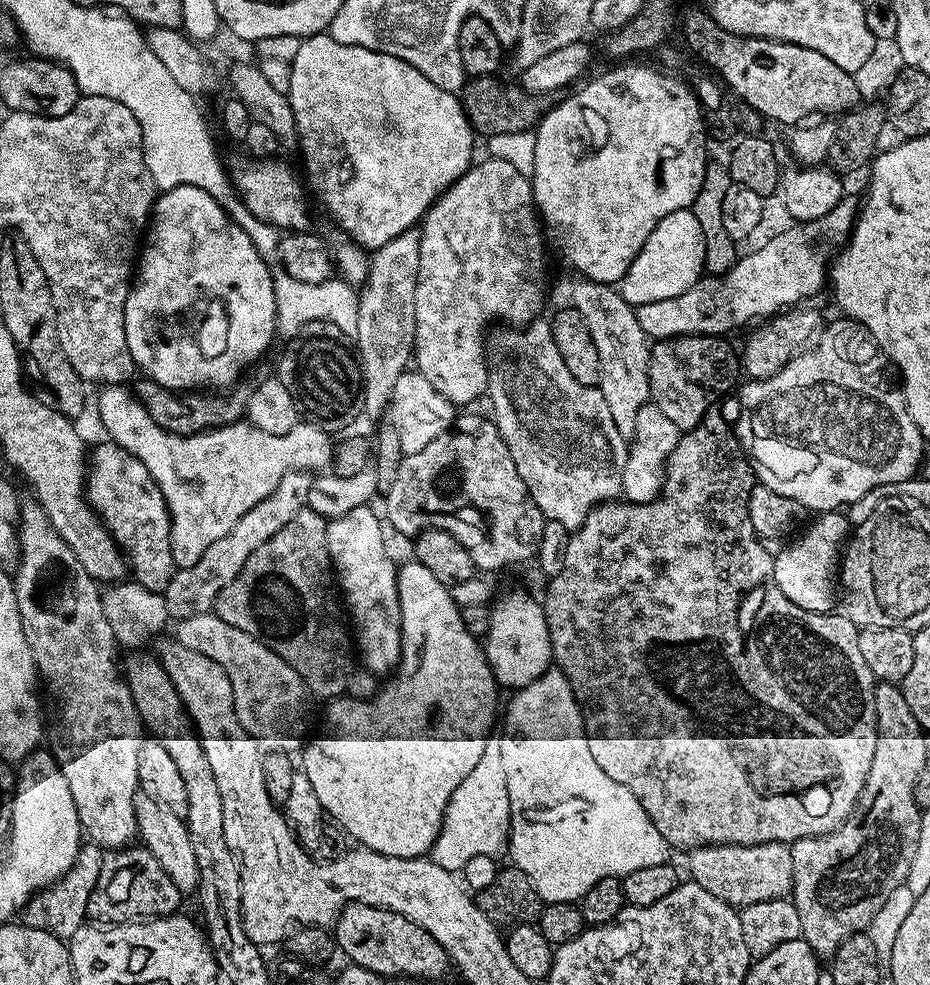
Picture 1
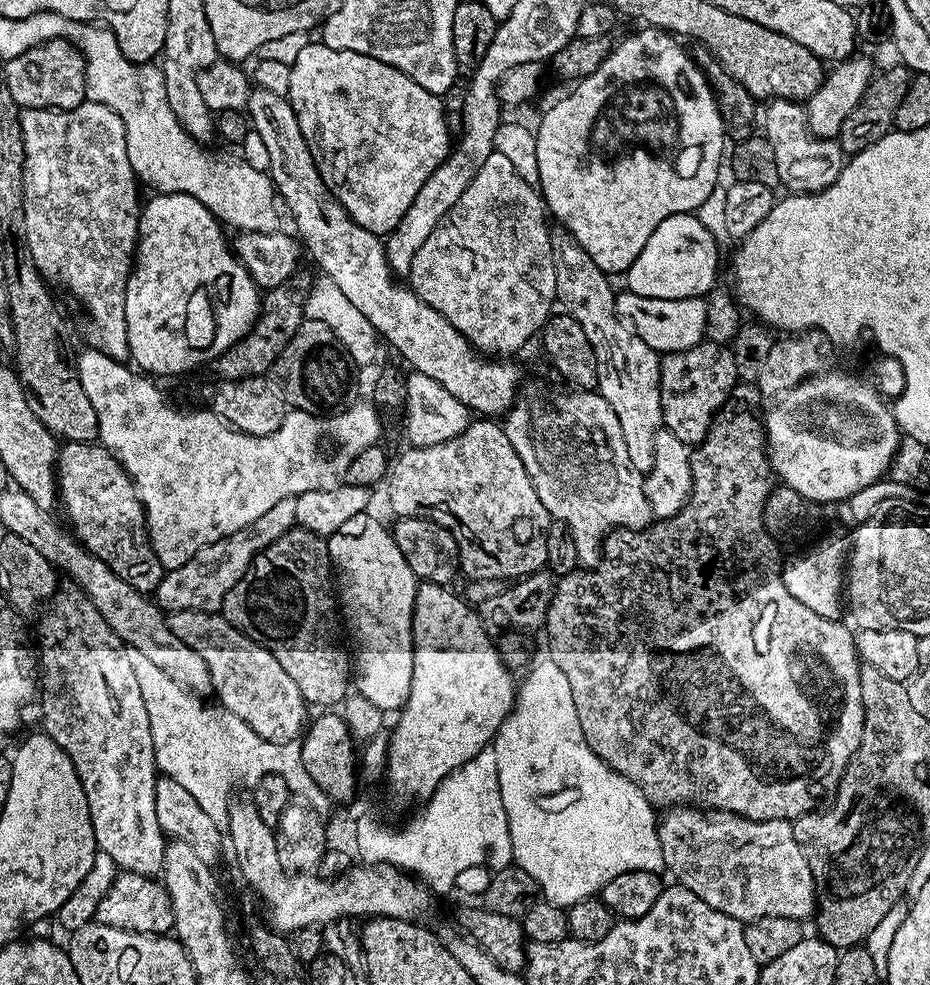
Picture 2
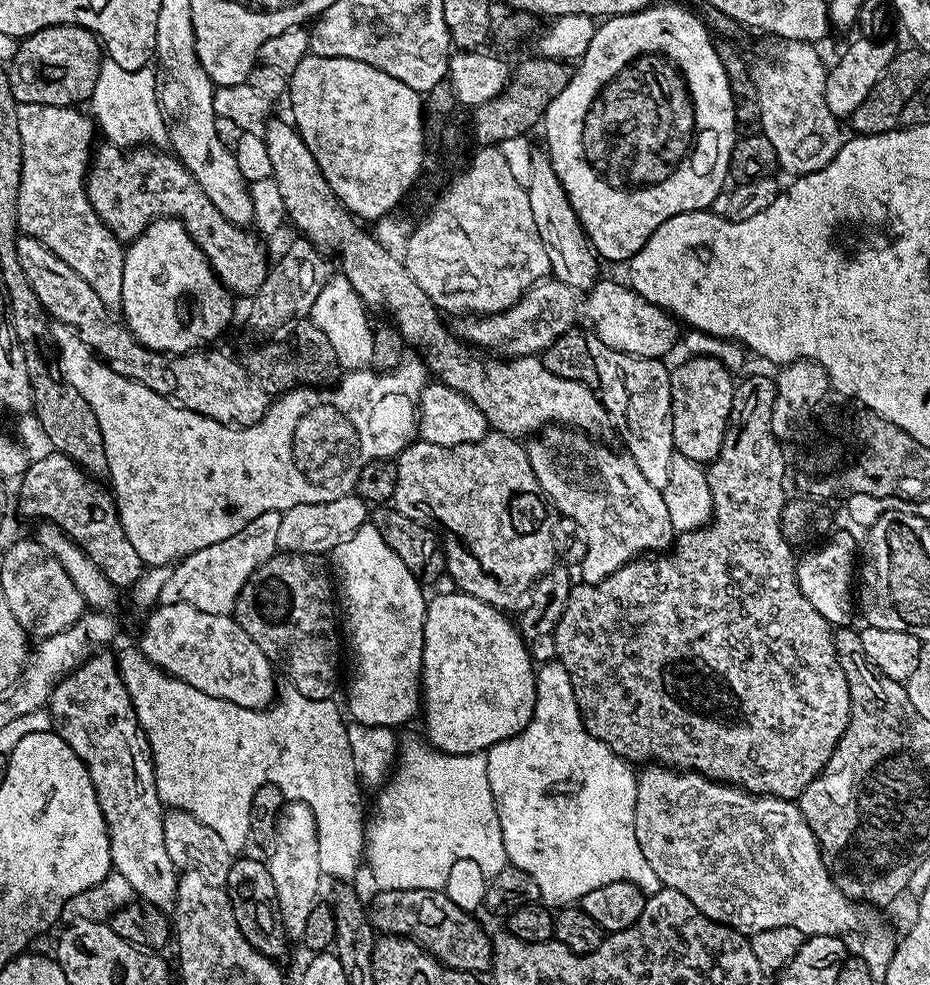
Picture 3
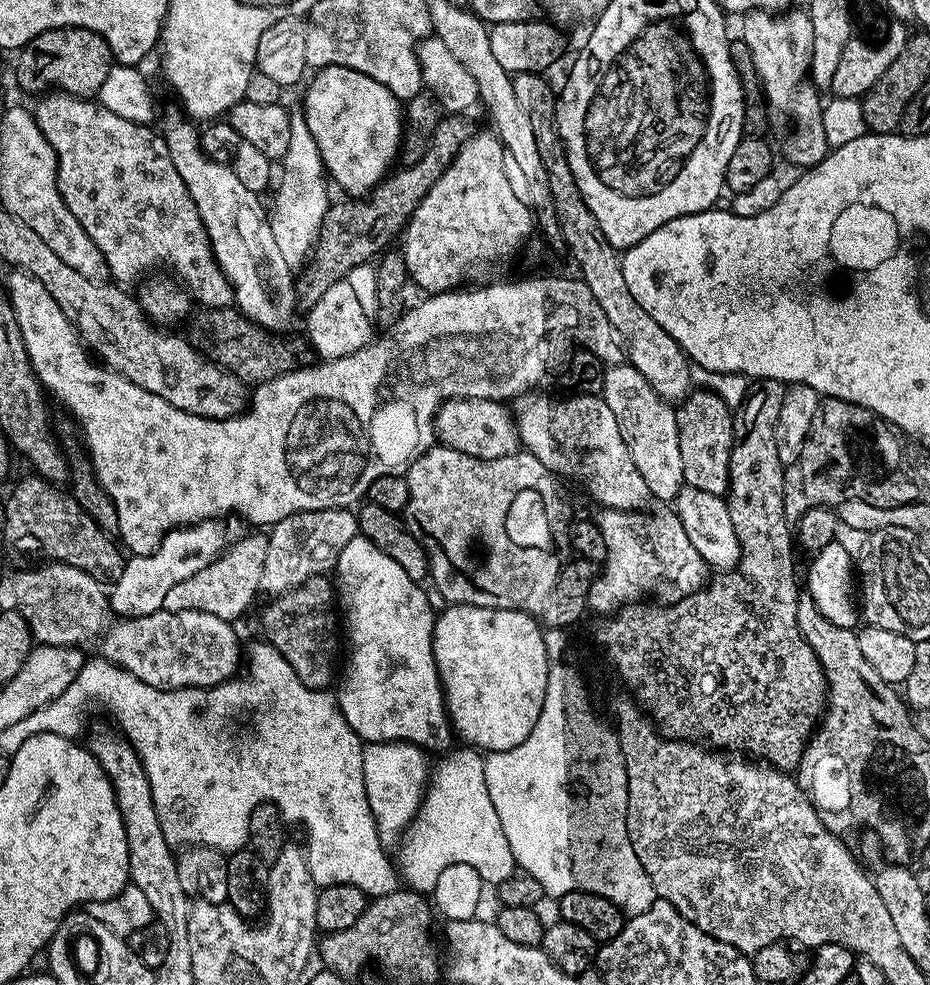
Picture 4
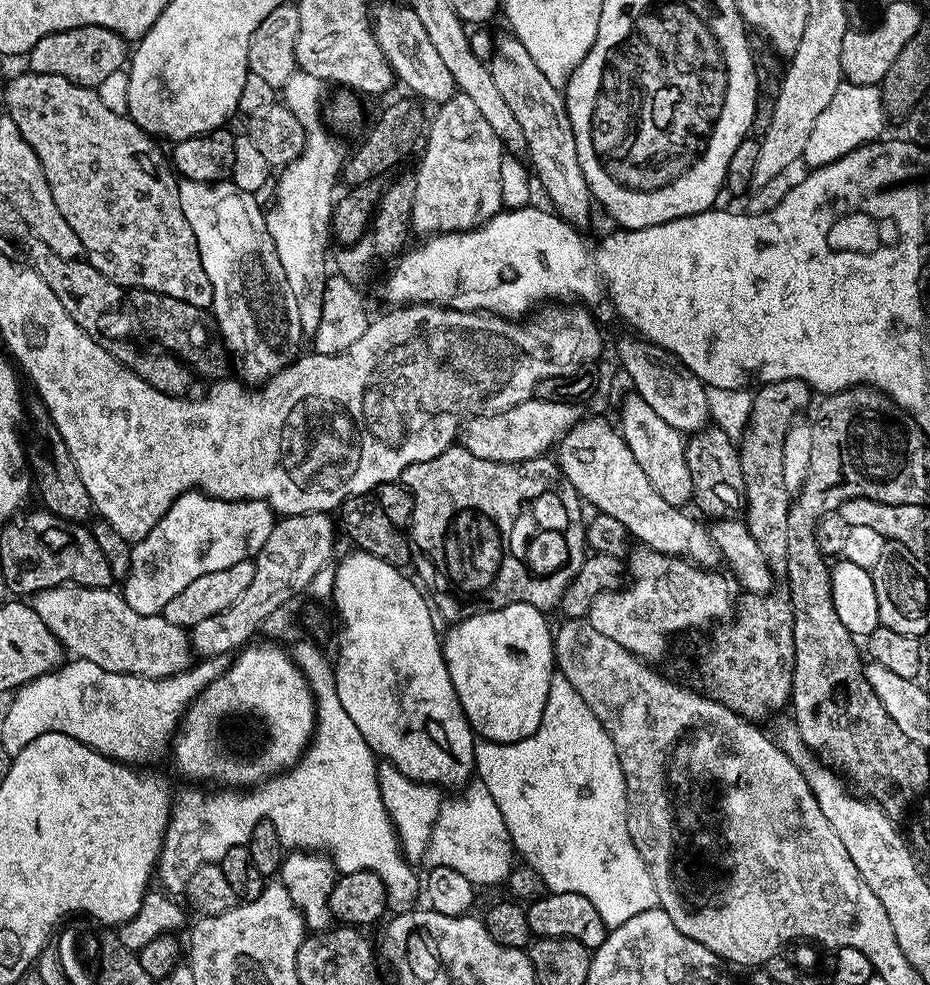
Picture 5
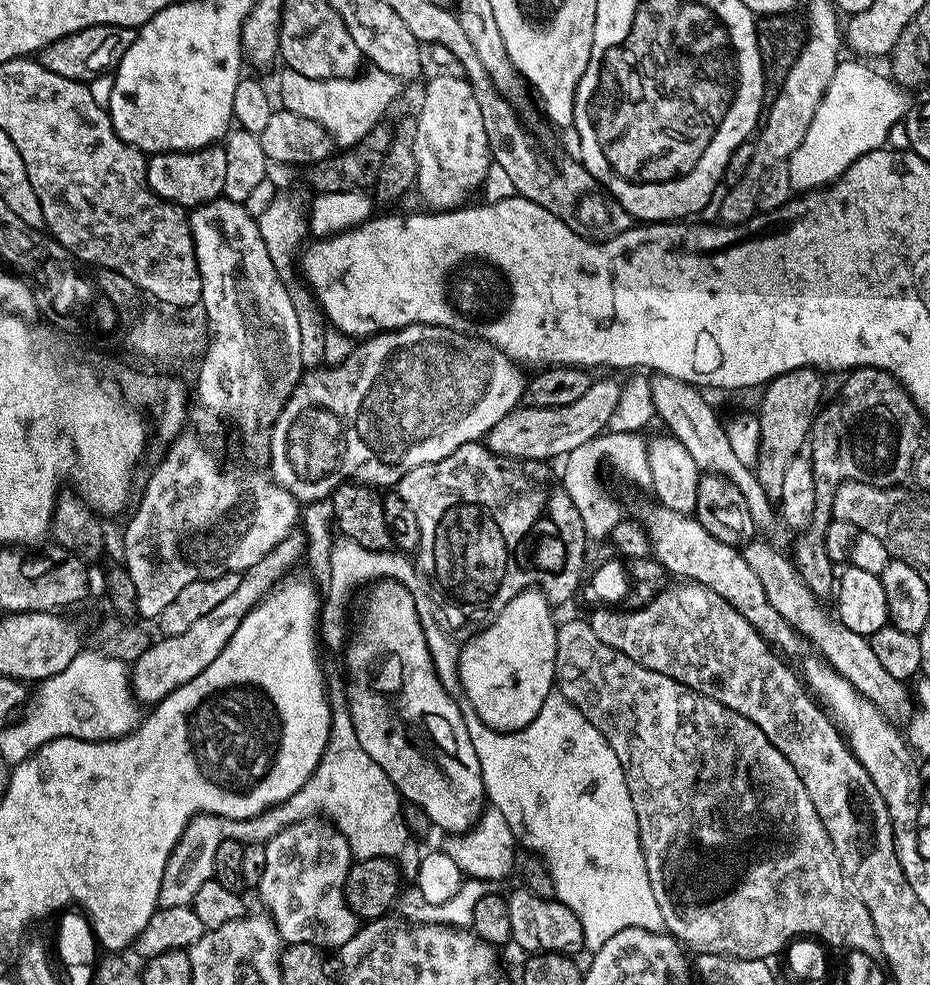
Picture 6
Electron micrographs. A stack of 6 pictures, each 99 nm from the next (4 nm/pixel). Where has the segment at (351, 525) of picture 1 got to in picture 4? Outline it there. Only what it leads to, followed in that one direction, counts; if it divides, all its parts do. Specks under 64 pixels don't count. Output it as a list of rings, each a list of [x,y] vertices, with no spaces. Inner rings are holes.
[[[361,534],[342,546],[342,554],[336,559],[334,584],[338,589],[339,607],[341,604],[348,608],[348,665],[345,668],[343,665],[338,691],[340,709],[348,725],[364,742],[402,740],[424,750],[451,749],[454,733],[448,723],[444,691],[440,688],[440,675],[432,649],[434,611],[422,590],[424,588],[412,581],[398,562]]]

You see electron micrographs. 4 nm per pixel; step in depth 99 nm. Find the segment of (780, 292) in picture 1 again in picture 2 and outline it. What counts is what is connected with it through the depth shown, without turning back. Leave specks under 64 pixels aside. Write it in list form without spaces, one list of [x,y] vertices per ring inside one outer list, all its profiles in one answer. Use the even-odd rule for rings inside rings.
[[[627,290],[616,292],[616,312],[620,319],[635,331],[646,346],[650,346],[657,354],[665,352],[677,352],[678,350],[690,350],[690,346],[699,344],[705,339],[708,331],[708,305],[701,297],[691,296],[690,298],[646,298],[642,294],[634,294]]]

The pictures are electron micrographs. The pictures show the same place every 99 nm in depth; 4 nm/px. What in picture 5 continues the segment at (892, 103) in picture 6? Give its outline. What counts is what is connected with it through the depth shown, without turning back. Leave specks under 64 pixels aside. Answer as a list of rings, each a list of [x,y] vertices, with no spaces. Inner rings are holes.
[[[841,82],[830,106],[826,106],[826,110],[822,110],[822,114],[818,114],[818,122],[814,122],[814,130],[810,130],[810,139],[806,142],[806,150],[802,157],[803,163],[808,163],[809,169],[821,168],[846,154],[850,154],[850,150],[854,150],[858,146],[881,139],[885,135],[884,120],[886,121],[886,113],[884,104],[880,100],[880,90],[877,85]]]

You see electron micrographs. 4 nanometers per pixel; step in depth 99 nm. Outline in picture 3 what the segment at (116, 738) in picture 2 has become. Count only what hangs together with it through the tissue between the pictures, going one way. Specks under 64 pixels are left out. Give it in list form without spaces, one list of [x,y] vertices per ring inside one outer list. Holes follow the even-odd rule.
[[[100,650],[88,657],[83,664],[79,664],[69,676],[64,676],[58,682],[58,686],[52,691],[52,696],[48,699],[46,705],[47,711],[52,717],[52,728],[66,742],[66,746],[70,746],[70,750],[74,750],[74,754],[78,754],[78,758],[82,758],[82,762],[86,766],[86,770],[90,770],[90,782],[96,791],[98,798],[98,806],[102,806],[102,814],[106,818],[106,826],[110,834],[110,852],[112,854],[112,867],[118,873],[122,874],[122,878],[129,882],[133,893],[143,902],[152,904],[156,909],[170,914],[175,911],[177,900],[177,882],[179,880],[179,871],[174,866],[174,862],[170,862],[170,854],[166,851],[166,842],[164,841],[164,813],[165,805],[161,804],[158,798],[158,790],[156,789],[156,771],[152,765],[152,751],[150,750],[150,742],[147,734],[142,730],[142,726],[136,717],[134,706],[130,702],[130,694],[126,690],[126,686],[120,677],[120,666],[115,655],[111,656],[108,650]]]

